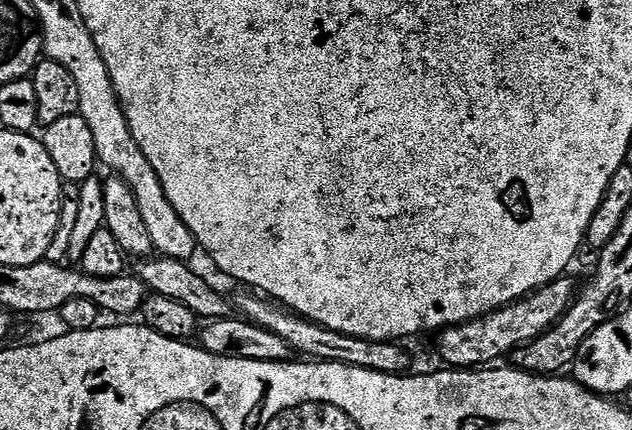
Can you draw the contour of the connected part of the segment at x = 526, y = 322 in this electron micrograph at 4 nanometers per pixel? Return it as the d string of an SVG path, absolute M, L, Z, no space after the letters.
M559 277L558 280L528 296L515 300L504 308L473 318L469 322L455 324L452 328L440 328L437 339L439 339L439 356L447 363L444 365L455 370L491 366L502 361L499 360L502 356L510 357L519 347L536 340L541 333L547 332L559 321L571 307L579 284L569 277Z

